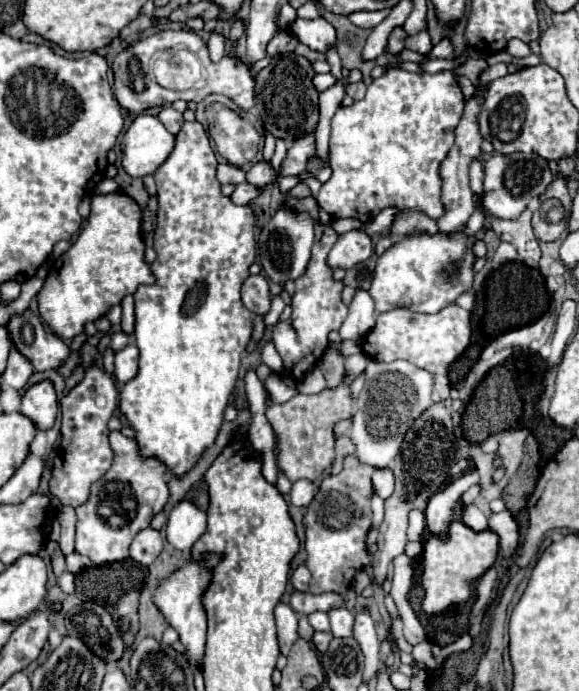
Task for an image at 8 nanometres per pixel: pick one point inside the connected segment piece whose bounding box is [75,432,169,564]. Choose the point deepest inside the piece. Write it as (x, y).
(123, 502)

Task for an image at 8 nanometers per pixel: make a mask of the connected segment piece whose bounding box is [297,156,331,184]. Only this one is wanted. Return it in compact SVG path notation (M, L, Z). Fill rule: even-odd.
M315 156L315 158L311 158L311 162L307 164L307 170L305 170L303 174L299 174L297 178L299 178L299 182L305 182L307 178L315 178L315 180L319 180L321 184L325 184L325 182L331 178L329 162L323 162L323 160L319 160L319 158Z

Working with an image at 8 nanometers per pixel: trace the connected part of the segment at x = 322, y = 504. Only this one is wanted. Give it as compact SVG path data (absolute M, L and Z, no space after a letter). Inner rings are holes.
M355 456L345 458L345 466L337 476L323 478L319 494L307 506L303 518L305 526L305 550L307 550L307 568L311 570L309 590L313 594L337 592L345 594L351 588L353 576L369 564L365 536L371 528L371 474L373 466L361 464Z

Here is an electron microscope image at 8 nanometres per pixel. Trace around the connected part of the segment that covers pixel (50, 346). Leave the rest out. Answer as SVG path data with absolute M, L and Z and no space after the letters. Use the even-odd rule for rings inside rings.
M31 310L23 316L15 316L7 330L15 348L33 364L37 372L57 370L71 354L69 346L61 338L49 334L43 328L41 318Z

